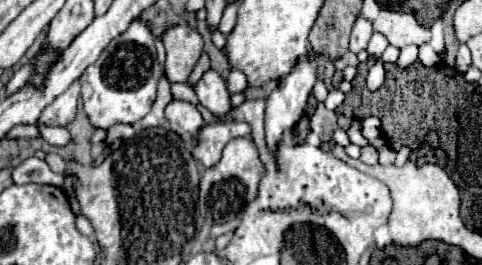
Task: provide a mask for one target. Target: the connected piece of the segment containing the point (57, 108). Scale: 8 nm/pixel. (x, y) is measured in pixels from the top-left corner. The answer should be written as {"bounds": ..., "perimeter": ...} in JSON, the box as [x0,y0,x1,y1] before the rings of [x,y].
{"bounds":[40,81,80,127],"perimeter":[[[74,81],[54,103],[50,103],[42,115],[40,115],[40,125],[52,125],[52,127],[64,127],[68,125],[74,115],[76,115],[76,103],[80,97],[80,83]]]}

